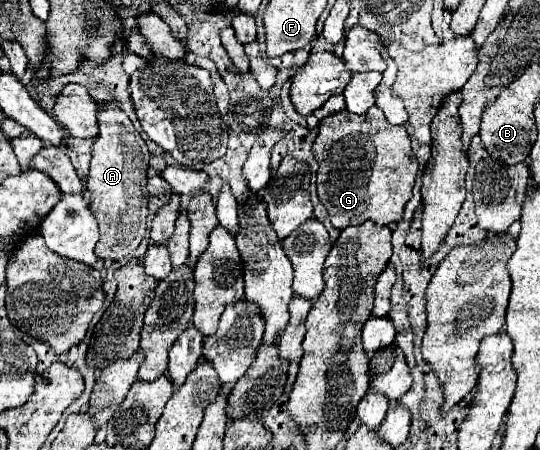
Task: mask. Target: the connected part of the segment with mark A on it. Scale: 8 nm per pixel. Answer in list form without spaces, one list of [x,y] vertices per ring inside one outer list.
[[[117,100],[103,102],[97,108],[99,134],[91,148],[87,190],[91,192],[91,212],[99,224],[99,242],[95,254],[103,260],[123,260],[145,236],[147,228],[147,164],[149,150],[141,134]]]

